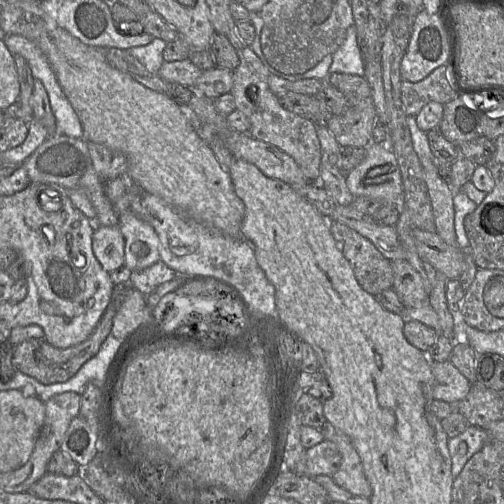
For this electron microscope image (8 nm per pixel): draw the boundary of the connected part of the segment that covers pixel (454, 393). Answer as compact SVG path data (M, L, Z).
M431 361L435 378L433 398L456 406L470 391L472 383L449 361Z

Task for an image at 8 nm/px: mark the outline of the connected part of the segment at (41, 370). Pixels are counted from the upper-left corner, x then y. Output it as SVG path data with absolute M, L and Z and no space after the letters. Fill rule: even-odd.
M130 282L114 285L111 300L92 334L82 343L61 349L49 344L45 339L28 339L16 345L12 364L16 371L28 375L40 383L51 385L64 383L77 374L80 368L100 350L101 345L111 334L113 318L119 310L129 290L134 288Z

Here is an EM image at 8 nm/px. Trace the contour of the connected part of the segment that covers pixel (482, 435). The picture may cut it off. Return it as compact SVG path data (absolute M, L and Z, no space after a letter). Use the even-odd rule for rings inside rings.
M469 425L459 435L449 438L448 449L452 461L452 475L455 478L462 471L467 461L492 438L479 426Z

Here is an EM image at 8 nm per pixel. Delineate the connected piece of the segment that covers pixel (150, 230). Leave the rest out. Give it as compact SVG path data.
M131 209L118 212L117 223L125 240L125 266L131 271L143 270L160 260L159 238L154 228L137 217Z

